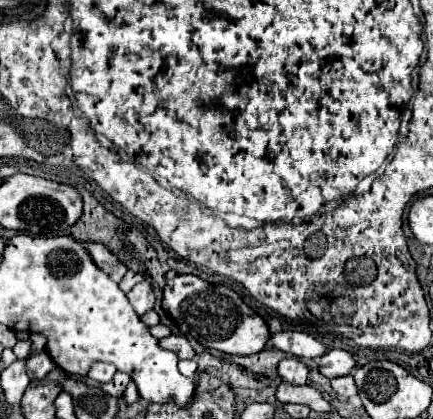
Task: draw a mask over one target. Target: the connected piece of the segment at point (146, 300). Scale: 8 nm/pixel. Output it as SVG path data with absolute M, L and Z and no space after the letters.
M147 280L139 282L133 286L133 290L127 294L129 296L129 302L133 304L133 308L143 316L145 312L153 310L155 306L155 294L151 290L151 284Z

